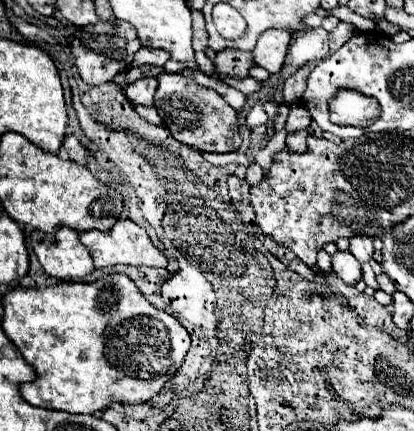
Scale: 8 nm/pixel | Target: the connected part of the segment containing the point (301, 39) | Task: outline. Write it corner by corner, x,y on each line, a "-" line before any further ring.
303,29
301,33
295,33
285,57
285,65
281,71
281,77
287,79
293,75
299,67
303,67
309,61
321,61
329,55
329,43
327,43
327,31
325,29

